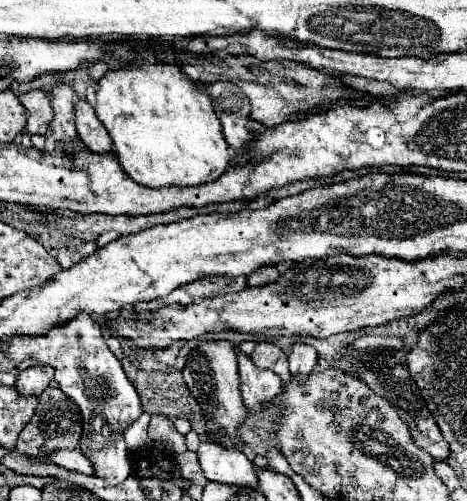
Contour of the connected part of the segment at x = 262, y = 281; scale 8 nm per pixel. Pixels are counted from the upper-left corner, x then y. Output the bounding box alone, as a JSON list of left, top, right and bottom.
[247,265,279,287]

